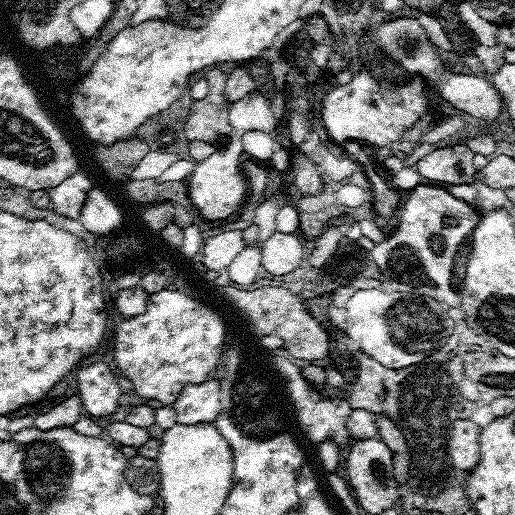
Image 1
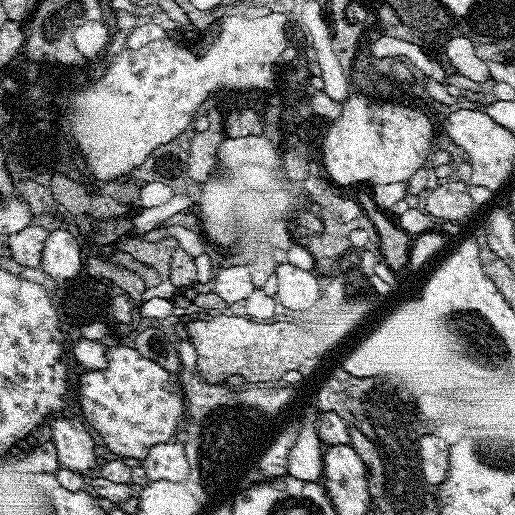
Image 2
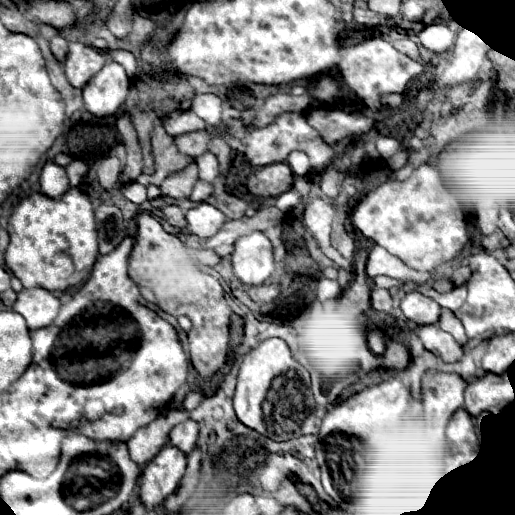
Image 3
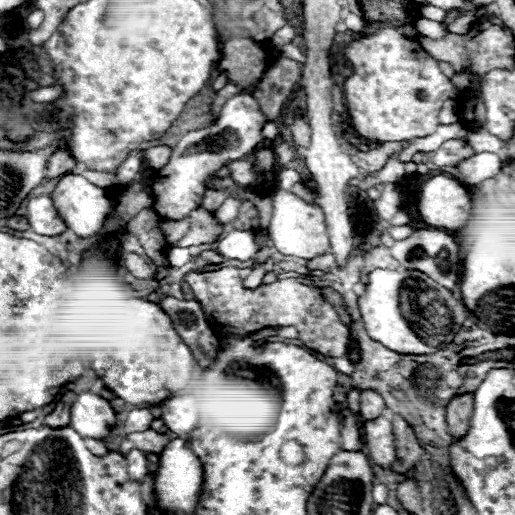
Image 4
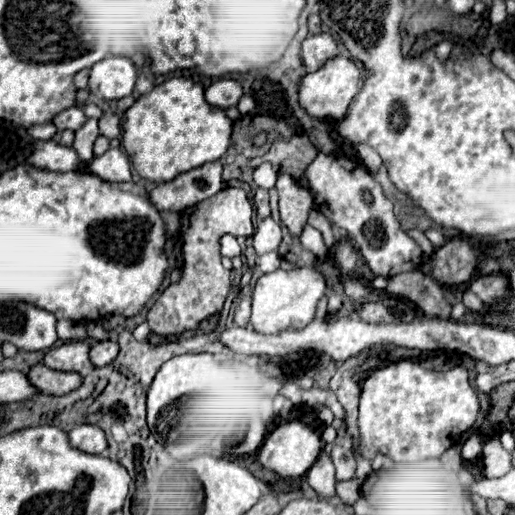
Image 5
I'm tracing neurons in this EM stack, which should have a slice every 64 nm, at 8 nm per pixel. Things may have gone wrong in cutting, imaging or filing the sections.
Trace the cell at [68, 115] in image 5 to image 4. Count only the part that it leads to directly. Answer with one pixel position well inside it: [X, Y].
[138, 470]

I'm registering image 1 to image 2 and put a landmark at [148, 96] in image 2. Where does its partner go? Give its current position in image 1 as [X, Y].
[146, 68]

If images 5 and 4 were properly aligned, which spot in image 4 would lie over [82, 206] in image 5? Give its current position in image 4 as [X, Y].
[224, 437]

